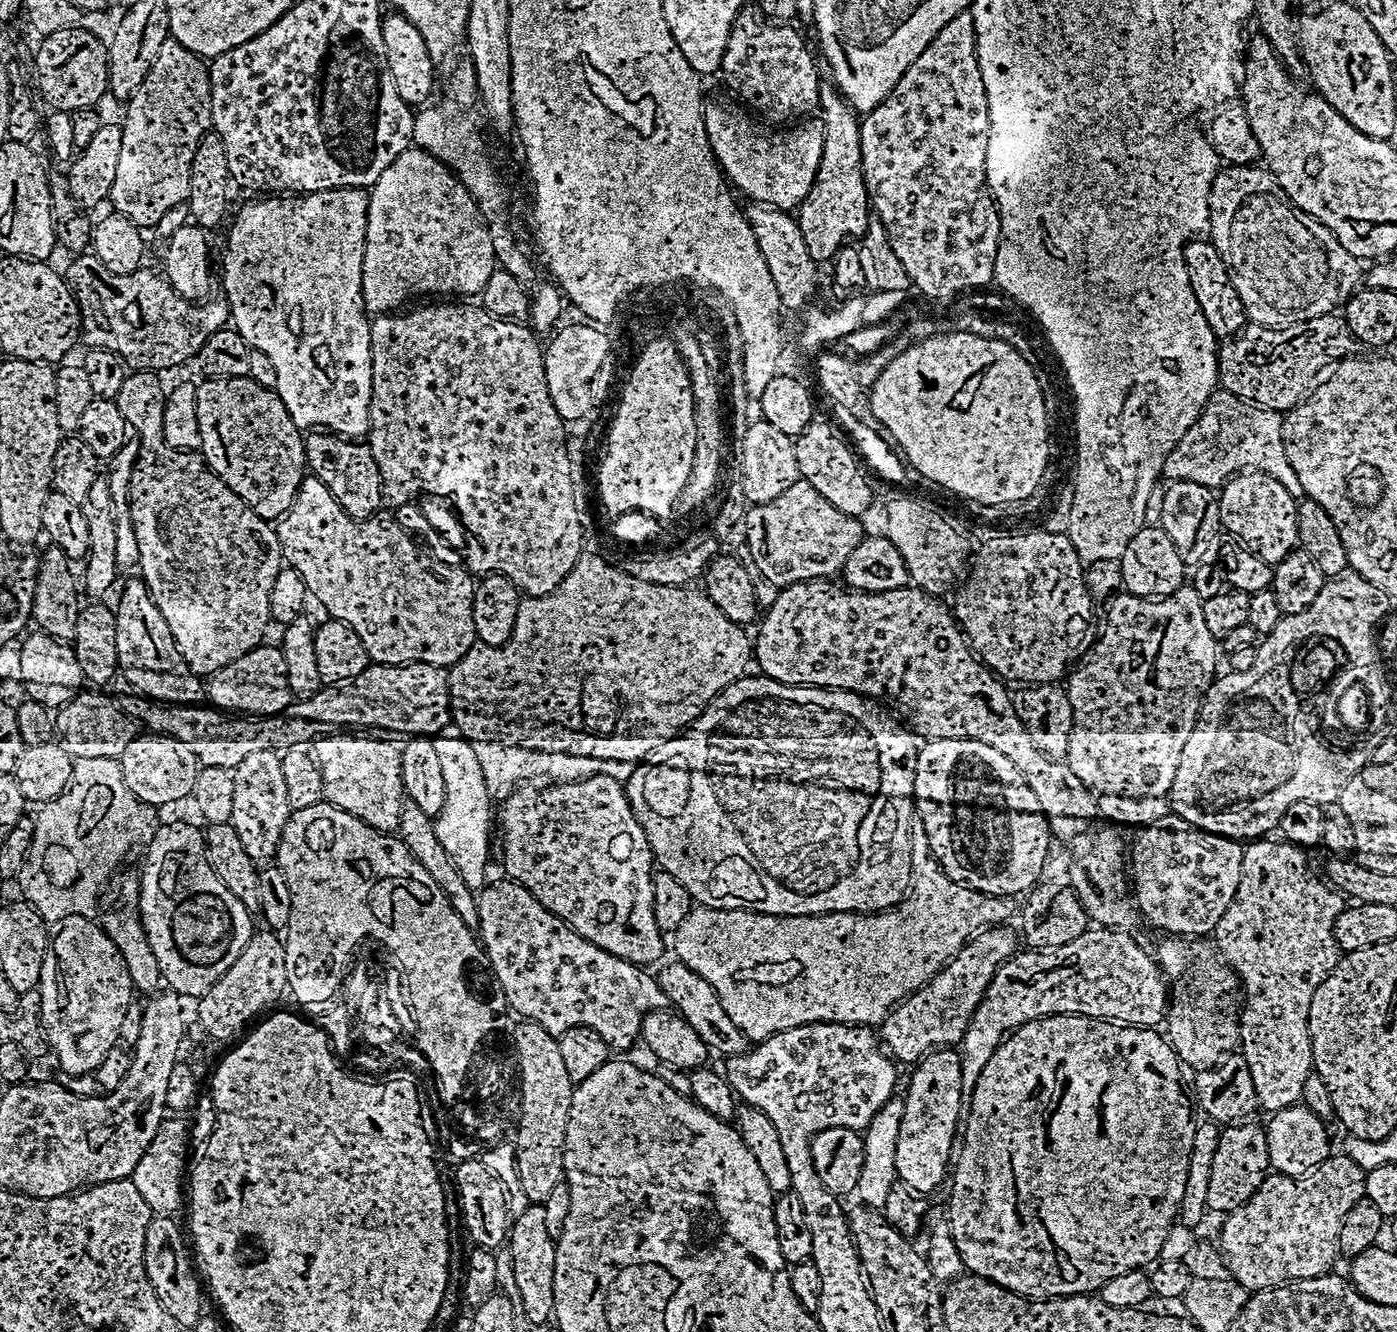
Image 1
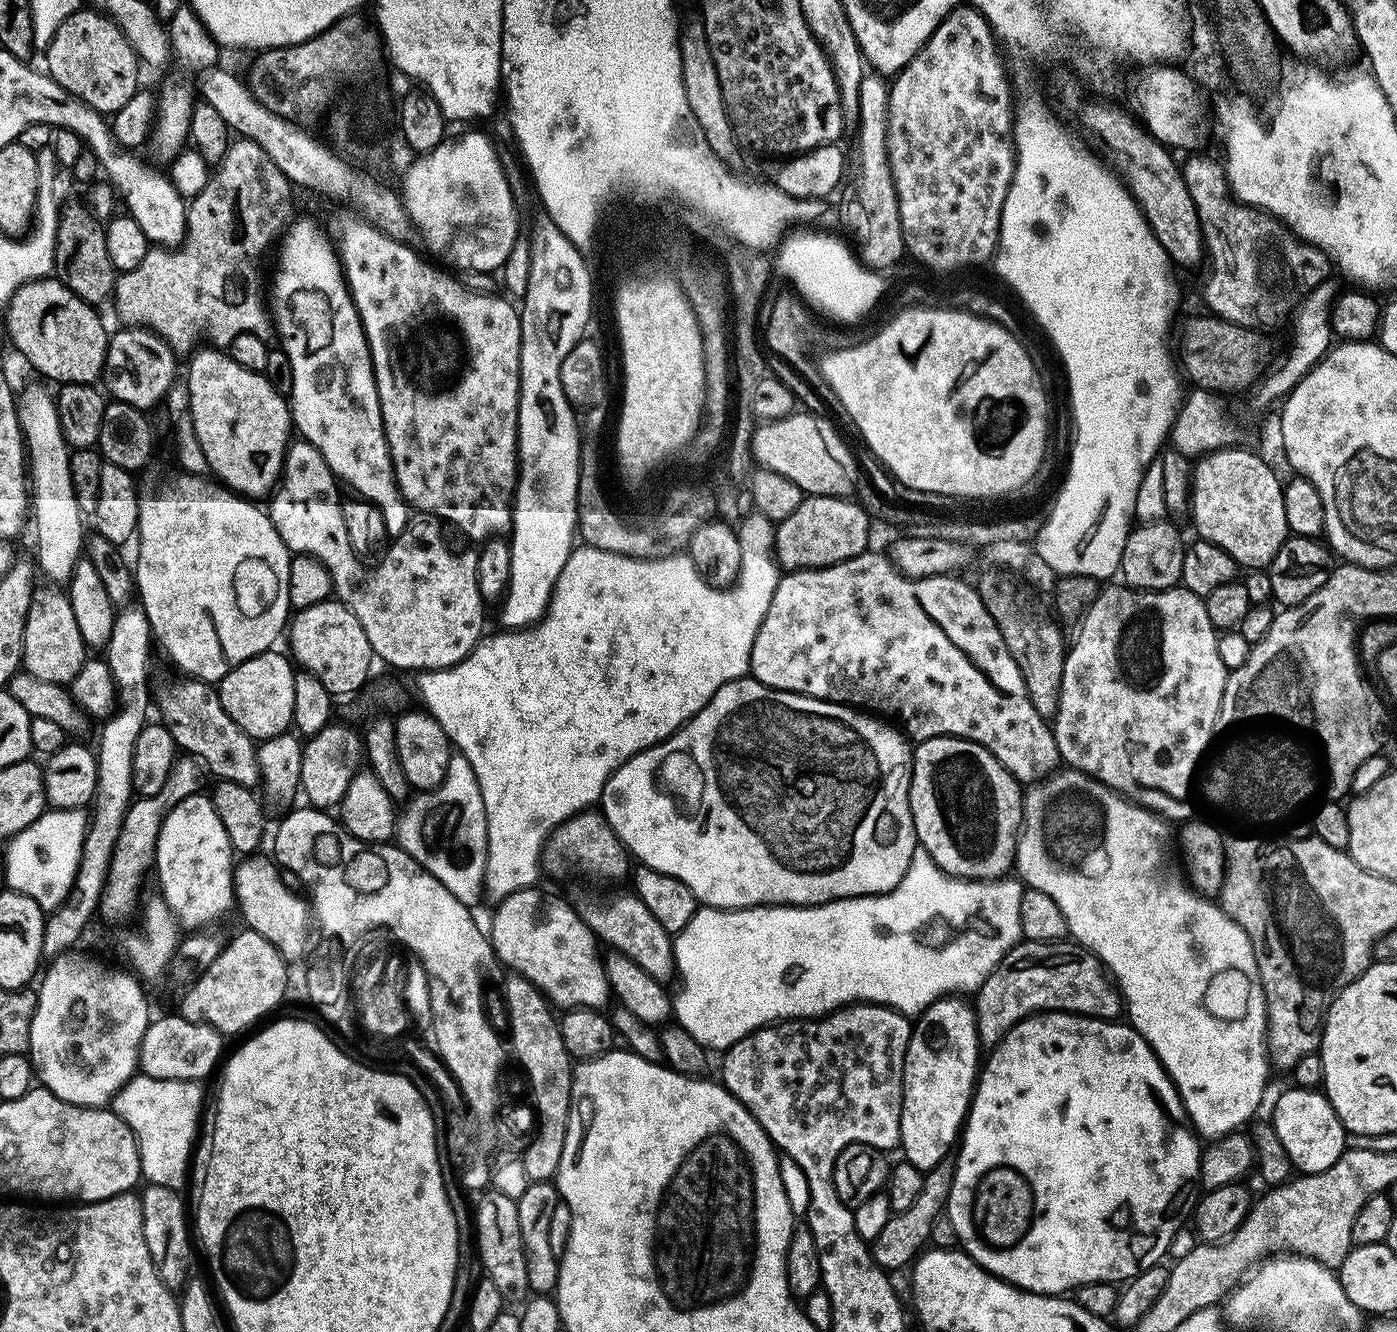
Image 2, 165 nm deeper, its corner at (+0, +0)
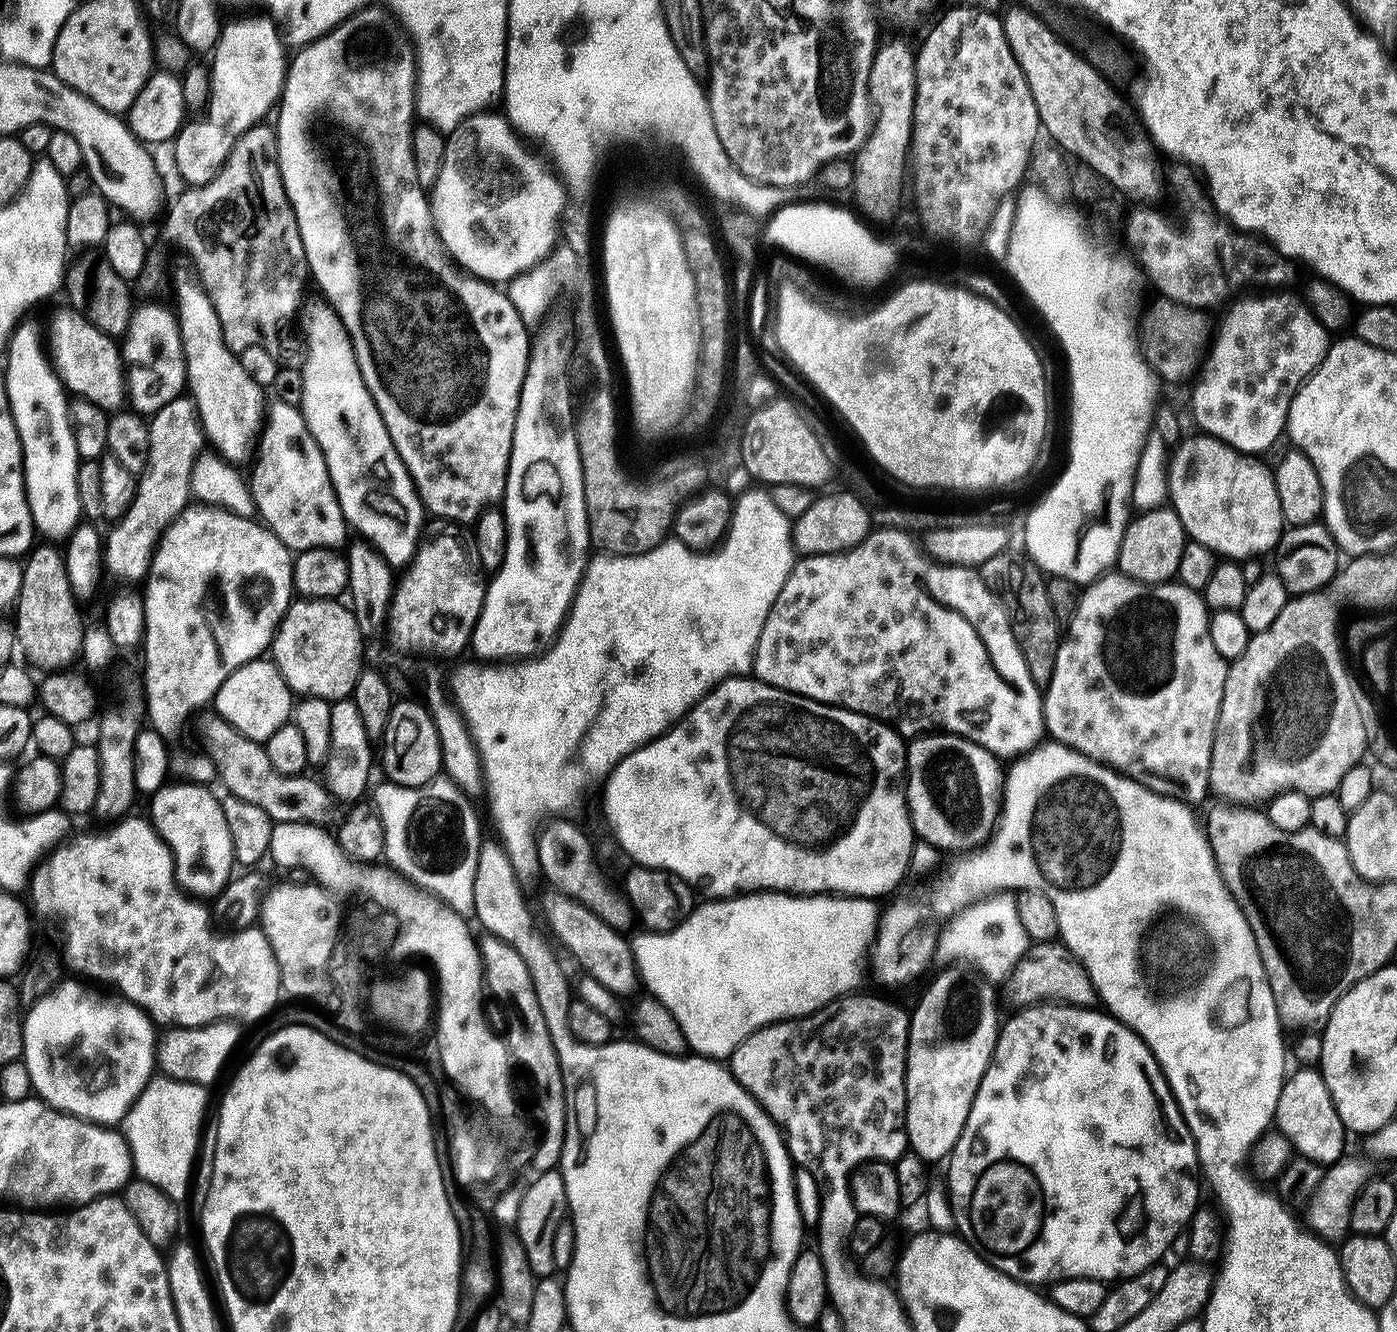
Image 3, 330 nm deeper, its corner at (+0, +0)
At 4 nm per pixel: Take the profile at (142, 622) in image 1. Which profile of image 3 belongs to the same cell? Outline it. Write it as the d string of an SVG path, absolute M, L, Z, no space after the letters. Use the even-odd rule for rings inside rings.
M212 714L204 724L204 732L208 735L208 740L212 743L210 756L216 761L216 770L219 779L224 779L224 784L231 795L238 798L246 798L246 802L254 802L254 806L262 806L262 810L266 810L266 814L270 814L270 818L278 824L298 823L298 824L314 824L317 826L328 826L332 820L332 807L334 801L331 792L323 783L320 784L316 780L311 780L308 774L299 776L287 776L278 770L274 770L274 766L270 762L270 758L266 754L264 744L259 740L251 740L246 738L238 730L234 730L225 720L219 716Z

